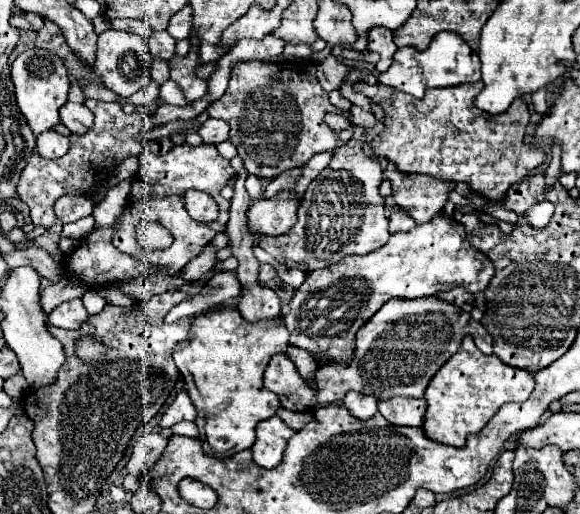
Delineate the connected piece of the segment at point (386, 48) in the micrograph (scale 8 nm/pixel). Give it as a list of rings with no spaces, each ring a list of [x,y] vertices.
[[[372,27],[366,31],[366,39],[368,39],[368,49],[380,55],[380,61],[376,63],[376,71],[382,73],[390,67],[392,63],[392,55],[396,53],[396,45],[394,45],[394,33],[388,27]]]

